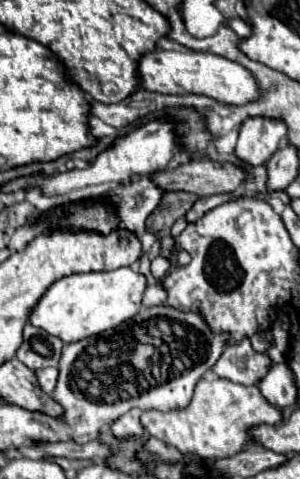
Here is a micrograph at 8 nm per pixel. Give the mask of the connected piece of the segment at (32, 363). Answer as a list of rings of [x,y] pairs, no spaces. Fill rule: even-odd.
[[[26,324],[24,326],[24,342],[22,342],[16,358],[20,362],[24,362],[30,370],[58,366],[62,346],[64,344],[60,342],[60,338],[48,334],[46,330]]]

